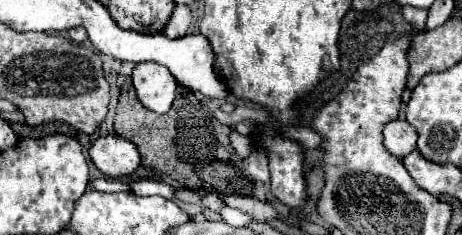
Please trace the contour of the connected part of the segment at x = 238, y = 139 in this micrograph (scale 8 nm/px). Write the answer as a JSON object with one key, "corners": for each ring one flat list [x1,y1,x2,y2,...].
{"corners":[[232,130,228,138,230,138,230,146,232,146,232,150,238,154,238,158,240,158,240,160,246,160,246,158,250,156,250,152,252,152,250,138,248,138,248,136,238,134,236,130]]}

